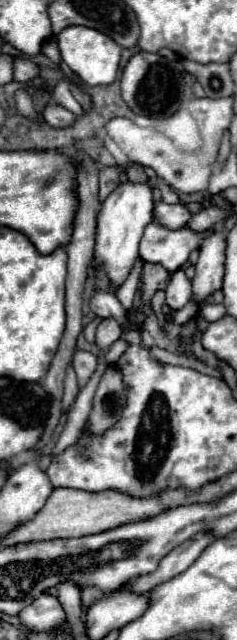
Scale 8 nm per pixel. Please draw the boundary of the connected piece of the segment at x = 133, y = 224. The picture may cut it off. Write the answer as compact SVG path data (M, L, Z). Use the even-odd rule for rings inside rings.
M120 184L104 202L98 212L96 226L96 246L94 246L94 266L100 266L110 280L110 288L116 290L128 278L134 262L138 260L138 242L144 228L152 222L152 188L148 184Z

